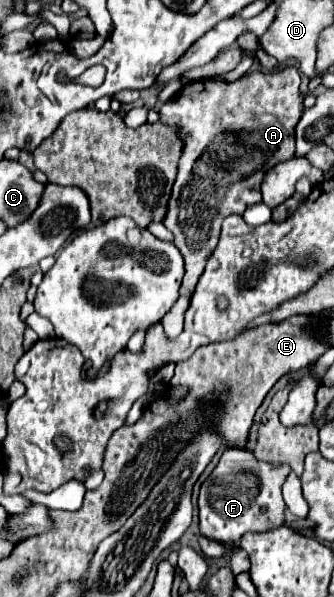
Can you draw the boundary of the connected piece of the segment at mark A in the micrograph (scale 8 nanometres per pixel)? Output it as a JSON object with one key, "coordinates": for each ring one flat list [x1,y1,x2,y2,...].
{"coordinates":[[288,67,274,73,252,71,234,83,200,79,188,87,182,87,168,103,160,107,160,123,180,127,180,139,184,143,178,163,178,177,168,201,168,215,164,217,164,225,174,233,174,245,180,249,186,263,186,275,180,287,182,297,190,299,192,291,196,289,196,283,204,273,212,251,216,249,220,239,220,225,226,215,244,213,248,205,258,203,260,183,266,171,294,157,294,125,302,115,302,99,304,95,300,93,300,73,294,67]]}

